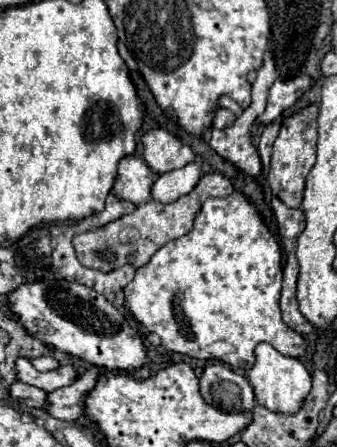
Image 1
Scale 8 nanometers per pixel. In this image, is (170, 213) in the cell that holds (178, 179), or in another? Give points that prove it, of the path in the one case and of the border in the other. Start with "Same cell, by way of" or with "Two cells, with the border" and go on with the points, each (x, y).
Two cells, with the border (151, 199), (165, 204), (173, 203), (180, 199), (180, 197), (191, 193), (203, 175)

